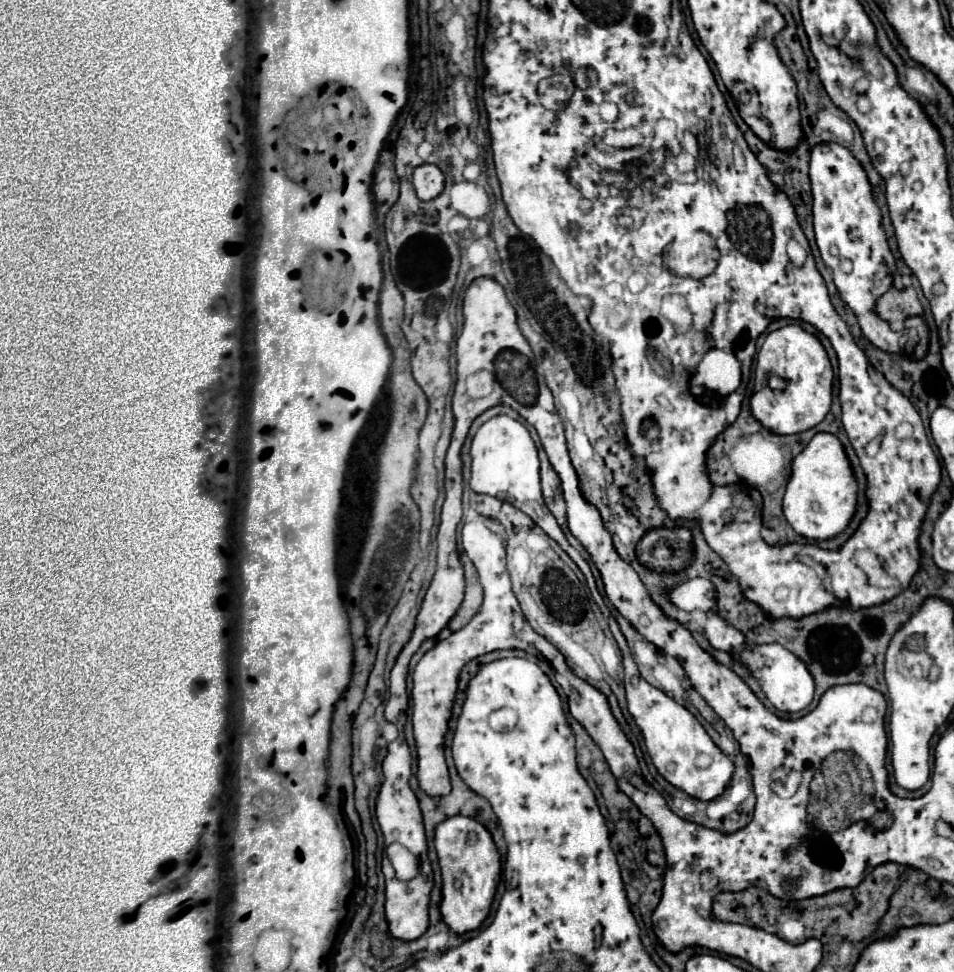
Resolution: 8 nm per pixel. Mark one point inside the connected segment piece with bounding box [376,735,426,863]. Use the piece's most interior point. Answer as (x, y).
(397, 809)

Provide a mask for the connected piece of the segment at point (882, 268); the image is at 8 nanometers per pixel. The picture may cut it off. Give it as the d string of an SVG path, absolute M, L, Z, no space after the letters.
M820 143L811 151L810 179L814 197L814 233L816 239L820 239L820 247L836 247L836 261L846 257L854 263L850 275L836 271L836 287L840 297L854 311L866 339L870 339L882 351L900 353L900 333L892 331L890 325L880 319L874 309L878 295L884 295L892 287L896 261L888 249L888 241L882 229L882 215L874 203L866 171L844 145Z

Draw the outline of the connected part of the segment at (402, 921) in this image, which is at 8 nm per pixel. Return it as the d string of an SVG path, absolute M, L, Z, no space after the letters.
M384 859L382 863L382 873L386 877L386 919L390 925L390 933L402 941L414 941L422 937L428 929L428 901L434 881L426 879L424 873L420 873L420 877L412 879L410 883L398 881L388 859Z

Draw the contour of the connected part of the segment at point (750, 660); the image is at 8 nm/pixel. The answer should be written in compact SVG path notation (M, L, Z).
M779 643L760 645L760 647L752 647L746 653L744 663L752 671L752 675L762 681L762 691L766 693L768 701L778 711L796 713L806 709L814 697L814 679L806 671L806 665L796 655L790 655L790 651L786 651Z

